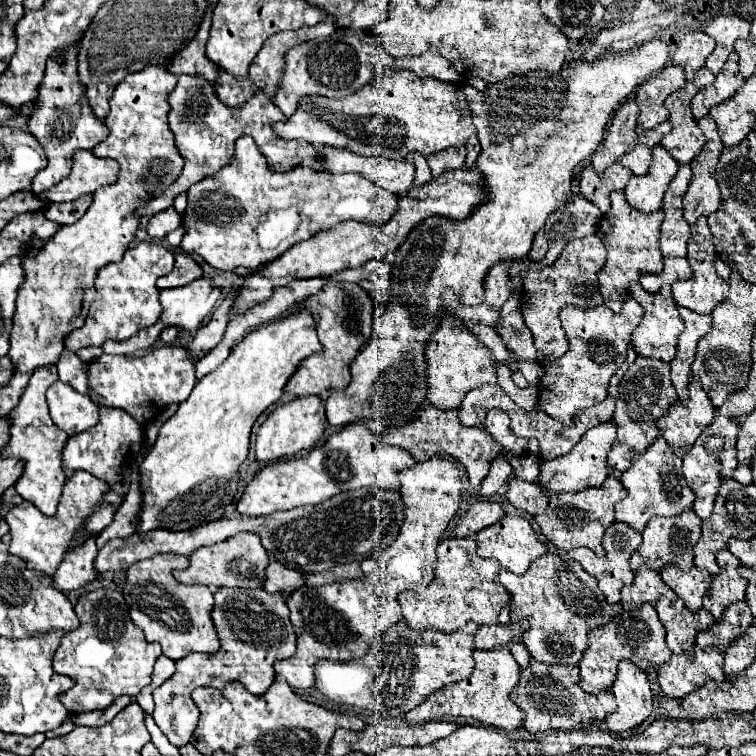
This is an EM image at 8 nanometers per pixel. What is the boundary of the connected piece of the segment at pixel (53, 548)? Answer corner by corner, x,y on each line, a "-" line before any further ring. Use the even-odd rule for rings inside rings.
77,471
63,487
63,495
61,495
55,517
47,517
47,515
39,513
35,509
35,505
31,505
29,501
23,501
19,507
15,507
7,513
7,523
9,523
9,531
11,531
9,553
27,561
27,569
35,569
45,575
53,575
57,571
59,563
63,561
65,553
73,547
73,543
75,541
81,543
77,533
83,527
85,519
97,511
99,503
103,501
103,495
107,491
109,491
107,483
103,483
101,479
95,479
87,471

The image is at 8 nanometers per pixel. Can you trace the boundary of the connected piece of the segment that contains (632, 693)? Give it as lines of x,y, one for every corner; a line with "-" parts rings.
629,661
619,663
617,681
611,693
615,695
619,707
617,713
605,719
611,733
619,733
619,735
631,733
651,715
653,695
651,695
649,677
637,665

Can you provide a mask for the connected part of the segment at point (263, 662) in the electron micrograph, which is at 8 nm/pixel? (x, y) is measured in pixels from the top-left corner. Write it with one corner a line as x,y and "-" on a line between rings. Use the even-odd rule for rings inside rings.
221,587
215,593
215,609
211,613
217,635
221,639
219,653
191,653
177,661
177,671
161,687
153,691
155,713
153,719
159,729
169,737
175,747
183,747
191,741
197,727
199,709
191,699
191,691
197,687
223,689
231,681
245,685
249,693
263,695
275,681
273,663
277,659
289,659
295,655
295,631
289,621
289,609
281,595
271,595
261,589
229,589

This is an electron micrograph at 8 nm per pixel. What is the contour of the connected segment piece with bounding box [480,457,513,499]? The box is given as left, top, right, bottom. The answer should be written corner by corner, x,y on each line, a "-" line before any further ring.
503,457
494,459
491,462
487,477
481,484
480,494
487,499
495,495
508,482
512,471
512,467
507,459
503,459

